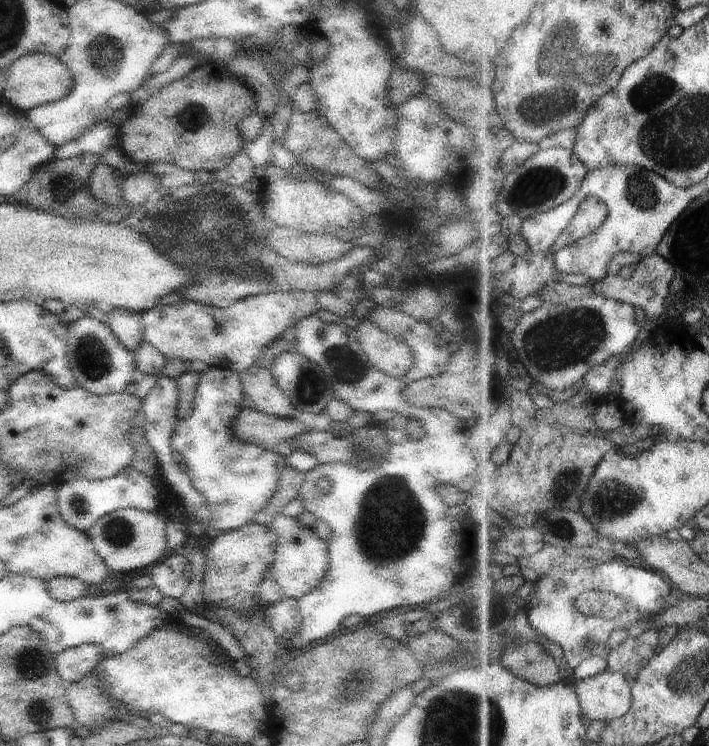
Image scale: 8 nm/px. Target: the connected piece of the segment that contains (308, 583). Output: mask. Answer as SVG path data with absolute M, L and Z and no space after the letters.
M278 513L269 524L277 536L277 549L271 564L272 572L286 597L296 600L321 586L330 568L329 546L310 527L302 526L294 515Z

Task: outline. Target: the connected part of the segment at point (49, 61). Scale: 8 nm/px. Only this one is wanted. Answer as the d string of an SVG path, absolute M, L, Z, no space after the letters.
M34 51L16 59L7 76L3 98L22 112L28 112L47 102L63 99L73 89L71 70L59 56Z

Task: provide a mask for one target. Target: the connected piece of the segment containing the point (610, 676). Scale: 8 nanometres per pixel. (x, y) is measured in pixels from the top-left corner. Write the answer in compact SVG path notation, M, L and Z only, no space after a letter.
M606 669L593 677L576 677L575 689L582 699L585 719L611 722L630 712L633 682L621 672Z

